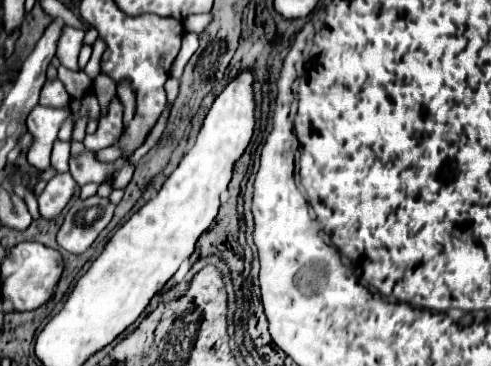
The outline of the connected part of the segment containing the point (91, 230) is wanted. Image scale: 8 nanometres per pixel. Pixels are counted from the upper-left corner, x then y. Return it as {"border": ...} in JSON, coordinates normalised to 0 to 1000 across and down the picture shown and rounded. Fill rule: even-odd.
{"border":[[[187,536],[155,546],[118,628],[118,667],[147,694],[175,689],[200,639],[220,617],[232,574],[236,557],[228,557],[224,541]]]}

